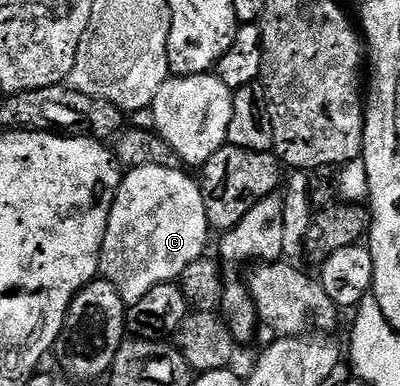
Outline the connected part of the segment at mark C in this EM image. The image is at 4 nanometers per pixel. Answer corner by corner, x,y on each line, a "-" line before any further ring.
136,166
131,168
129,172
123,176
122,182
120,183
118,194
116,195
114,206
112,207
110,218
108,219
106,234
104,235
100,273
105,280
112,282
112,284
118,288
120,295
126,301
127,306
134,306
142,296
147,295
148,291
152,291
152,289
157,285
177,282
184,269
207,252
206,236
211,236
212,230
210,228
210,221
206,218
206,208
204,207
204,195
202,194
202,187
197,180
194,182
188,174
182,172
183,170
181,168
169,169
166,166

